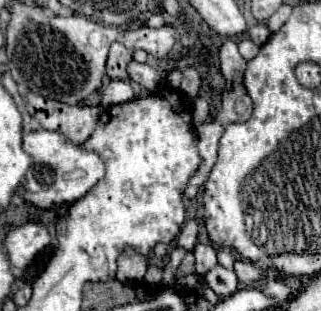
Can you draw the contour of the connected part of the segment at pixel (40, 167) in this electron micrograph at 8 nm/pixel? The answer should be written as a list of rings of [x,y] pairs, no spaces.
[[[31,131],[23,135],[23,149],[33,159],[27,171],[25,199],[41,209],[75,203],[105,175],[105,163],[99,153],[87,151],[83,145],[75,145],[57,131]]]

